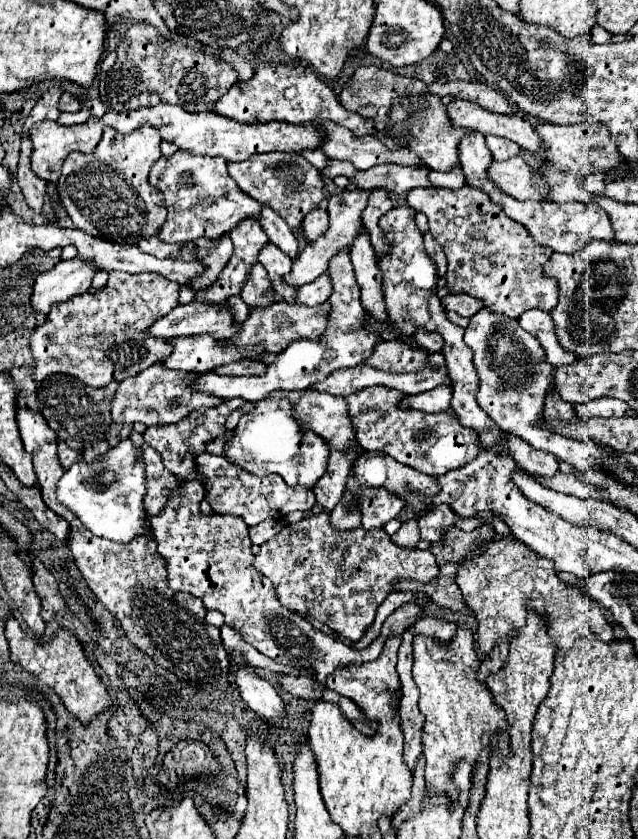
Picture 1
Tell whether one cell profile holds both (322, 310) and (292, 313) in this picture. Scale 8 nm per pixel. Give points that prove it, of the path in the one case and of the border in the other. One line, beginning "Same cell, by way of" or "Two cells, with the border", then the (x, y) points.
Same cell, by way of (307, 313)

